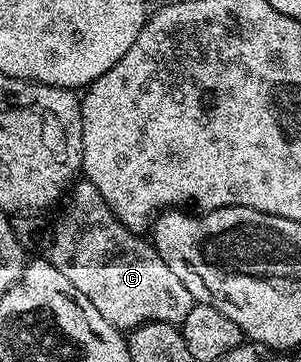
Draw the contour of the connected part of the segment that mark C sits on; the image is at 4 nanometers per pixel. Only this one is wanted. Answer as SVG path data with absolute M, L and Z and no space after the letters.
M86 180L77 181L63 206L64 211L54 218L52 227L51 264L62 272L62 276L66 276L66 280L70 280L70 284L74 284L74 288L78 288L82 296L86 296L86 300L90 300L90 304L94 304L94 308L98 308L98 312L102 312L111 326L120 332L131 332L147 322L183 324L194 305L190 292L186 292L182 280L170 272L166 260L158 256L156 247L147 237L135 234L120 223L94 184Z

